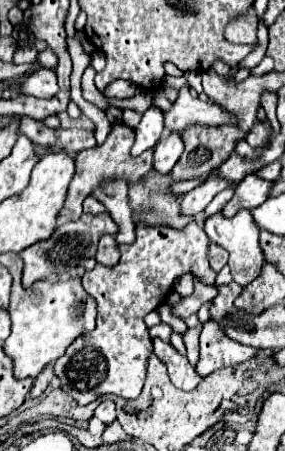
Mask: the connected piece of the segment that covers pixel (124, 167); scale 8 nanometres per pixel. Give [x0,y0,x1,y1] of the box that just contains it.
[64,121,154,221]

